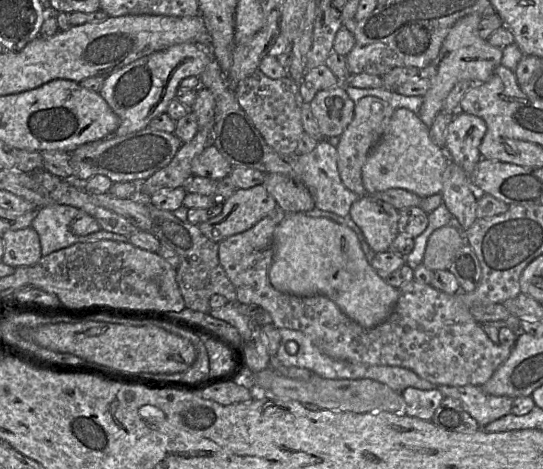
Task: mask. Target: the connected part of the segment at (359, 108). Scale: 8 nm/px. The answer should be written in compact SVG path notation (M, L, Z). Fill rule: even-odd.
M367 96L355 103L354 116L350 124L339 136L337 149L337 167L344 186L359 197L366 195L362 183L362 168L368 155L382 138L395 109L386 101Z

